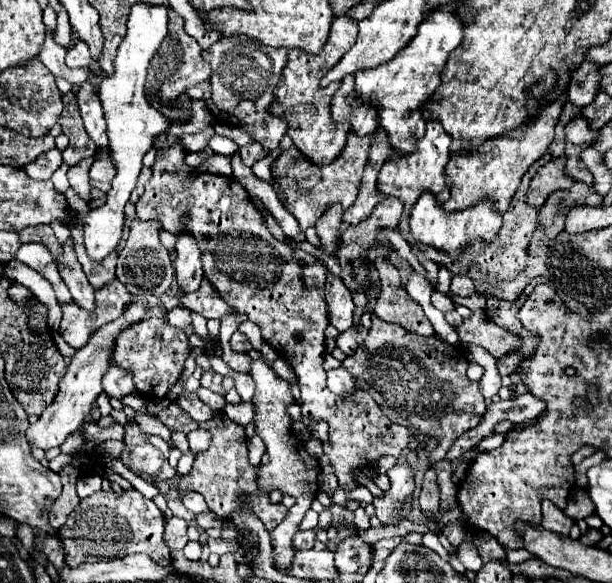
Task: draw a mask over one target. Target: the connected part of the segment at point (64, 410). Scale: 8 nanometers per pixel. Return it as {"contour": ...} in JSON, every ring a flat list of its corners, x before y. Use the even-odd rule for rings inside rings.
{"contour":[[137,298,133,300,123,316,119,316,119,320,113,320,113,322,107,322,103,324,93,336,91,340,79,348,75,352,75,356,71,358,69,366,67,366,67,372,63,376,63,380,59,382,59,392,55,396,55,400,45,408,45,412,41,414,39,422,31,424,29,430,27,430,27,440,33,444,33,446,39,446,43,450,47,448,53,448,53,446,61,446,65,442,65,438,69,434,73,434,75,430,79,430,79,426,85,422,85,418,89,416,91,408,93,408,93,402,97,400,97,396,103,392,103,376,107,372,107,368,111,366,111,354,113,354,113,348,115,348,115,338,127,330,129,326,141,322,145,318,145,312,149,310,149,302,143,300,143,298]]}

